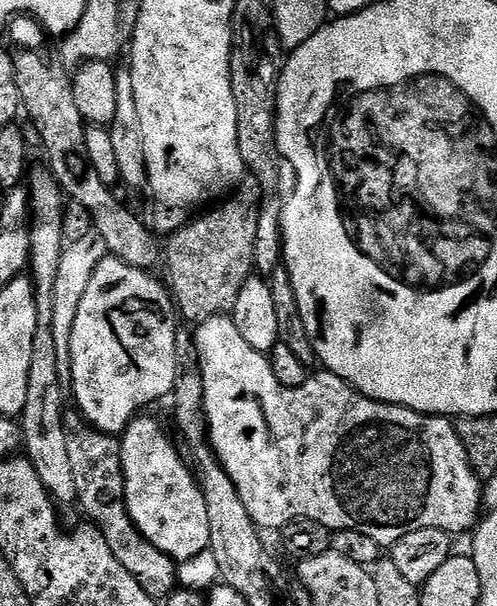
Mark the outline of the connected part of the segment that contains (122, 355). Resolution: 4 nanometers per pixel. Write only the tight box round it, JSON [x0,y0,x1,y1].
[71,255,177,430]

